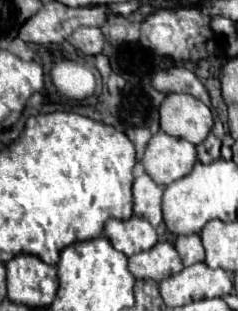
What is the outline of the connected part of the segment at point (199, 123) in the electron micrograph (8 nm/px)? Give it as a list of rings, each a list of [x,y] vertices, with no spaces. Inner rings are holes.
[[[169,93],[159,107],[159,127],[171,137],[201,143],[213,127],[207,105],[185,93]]]

